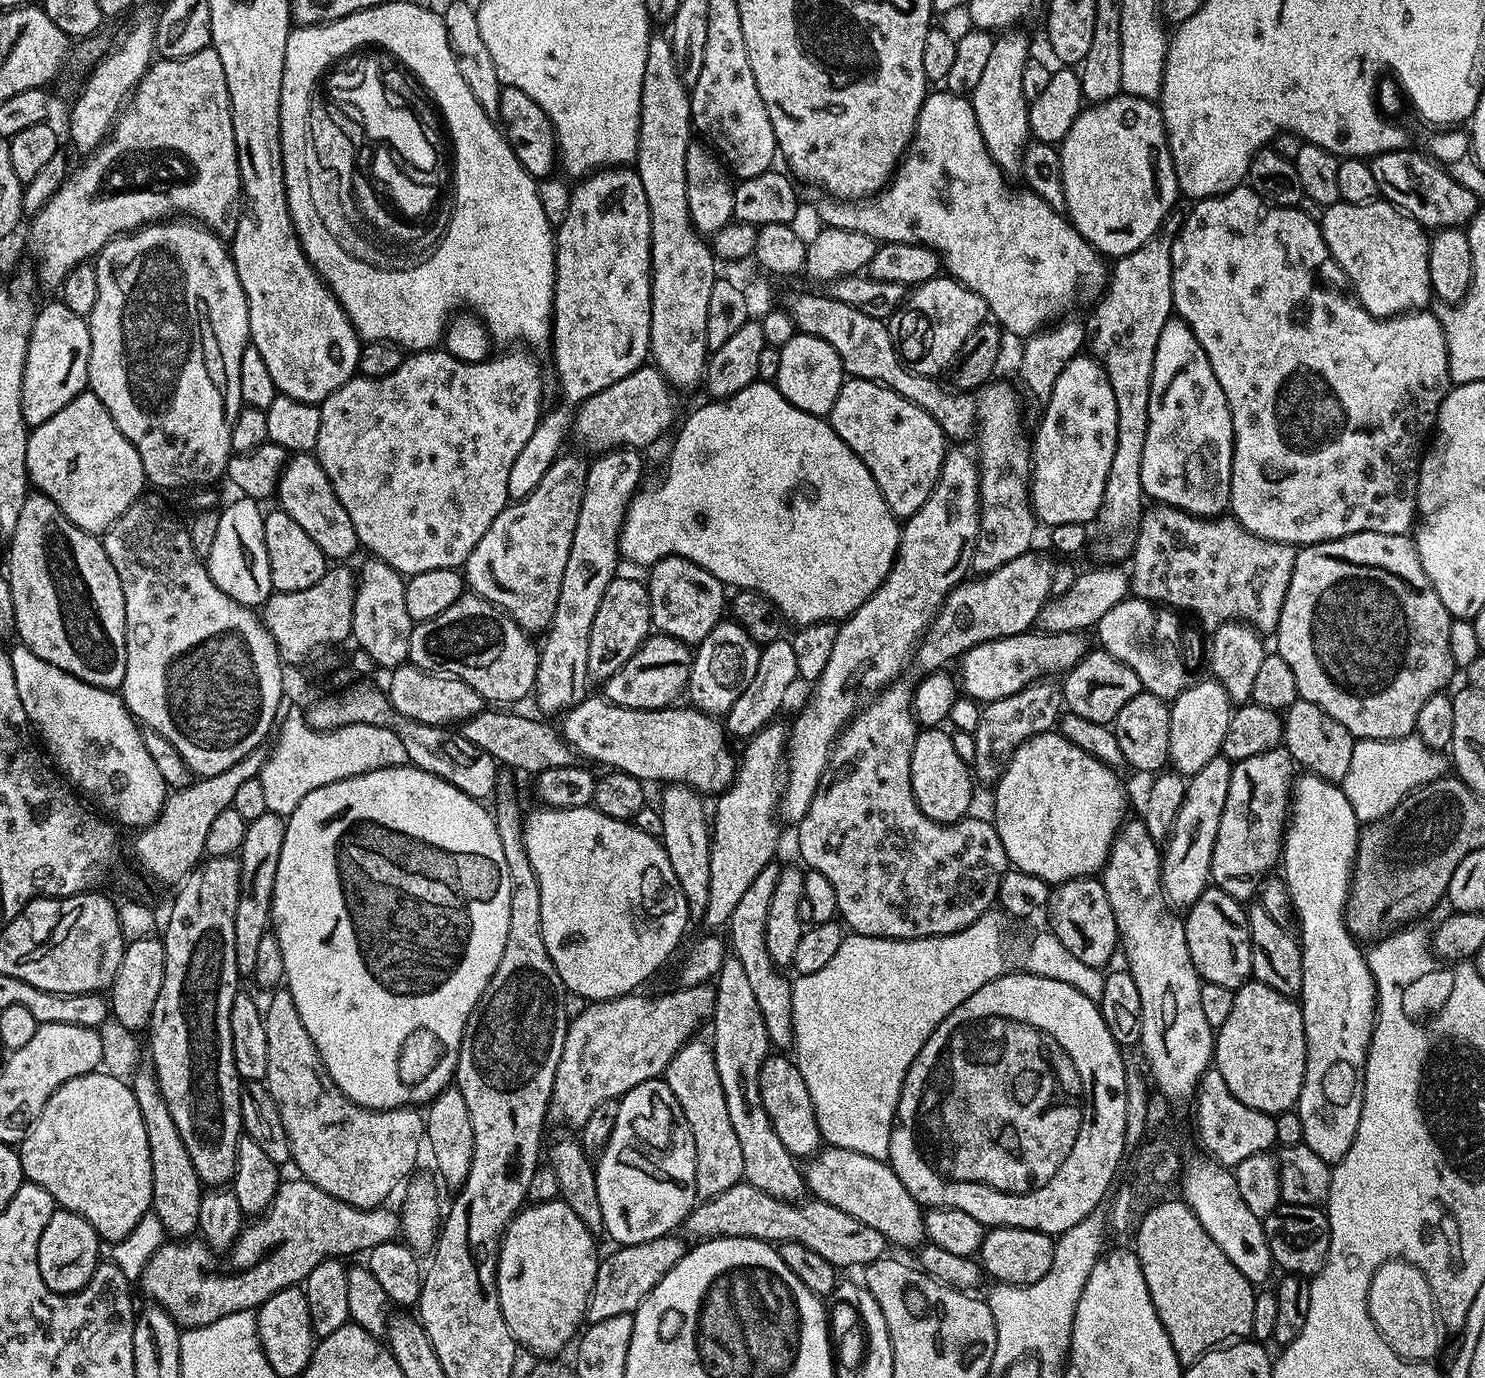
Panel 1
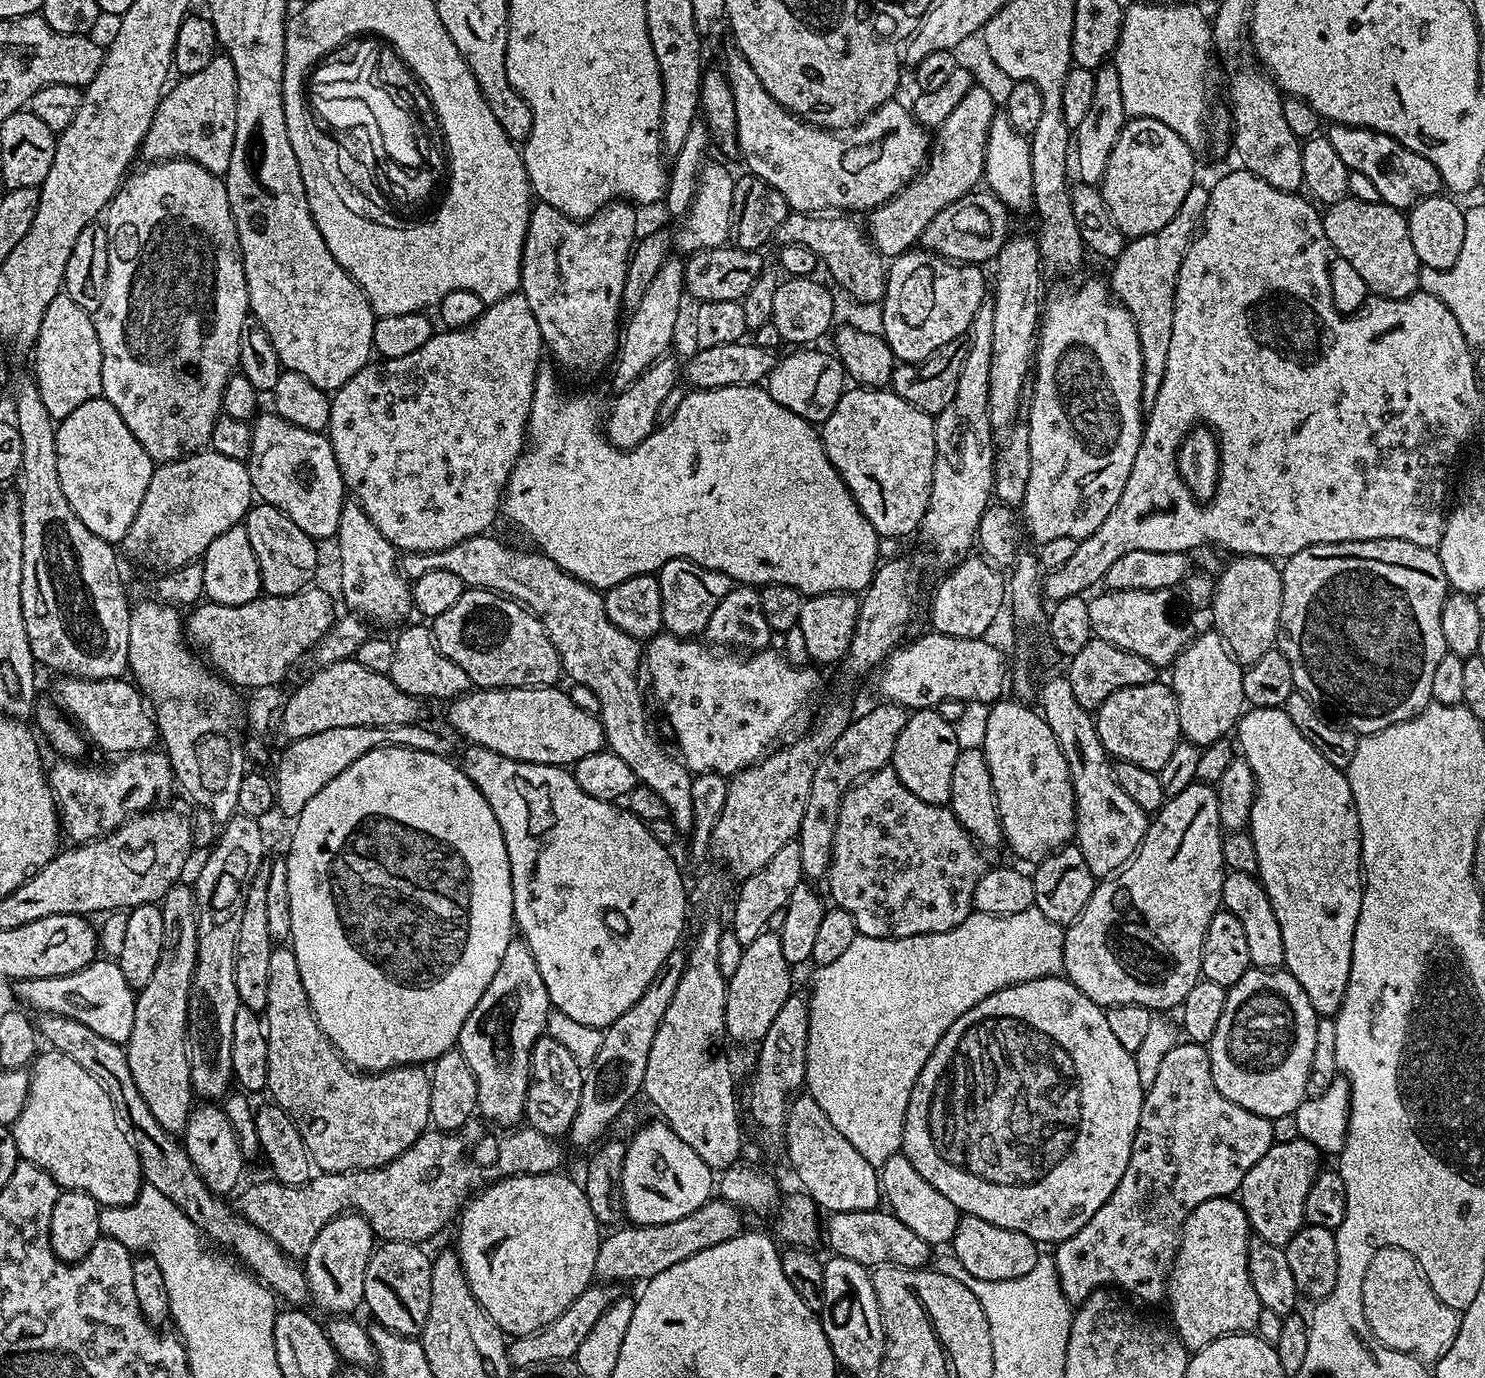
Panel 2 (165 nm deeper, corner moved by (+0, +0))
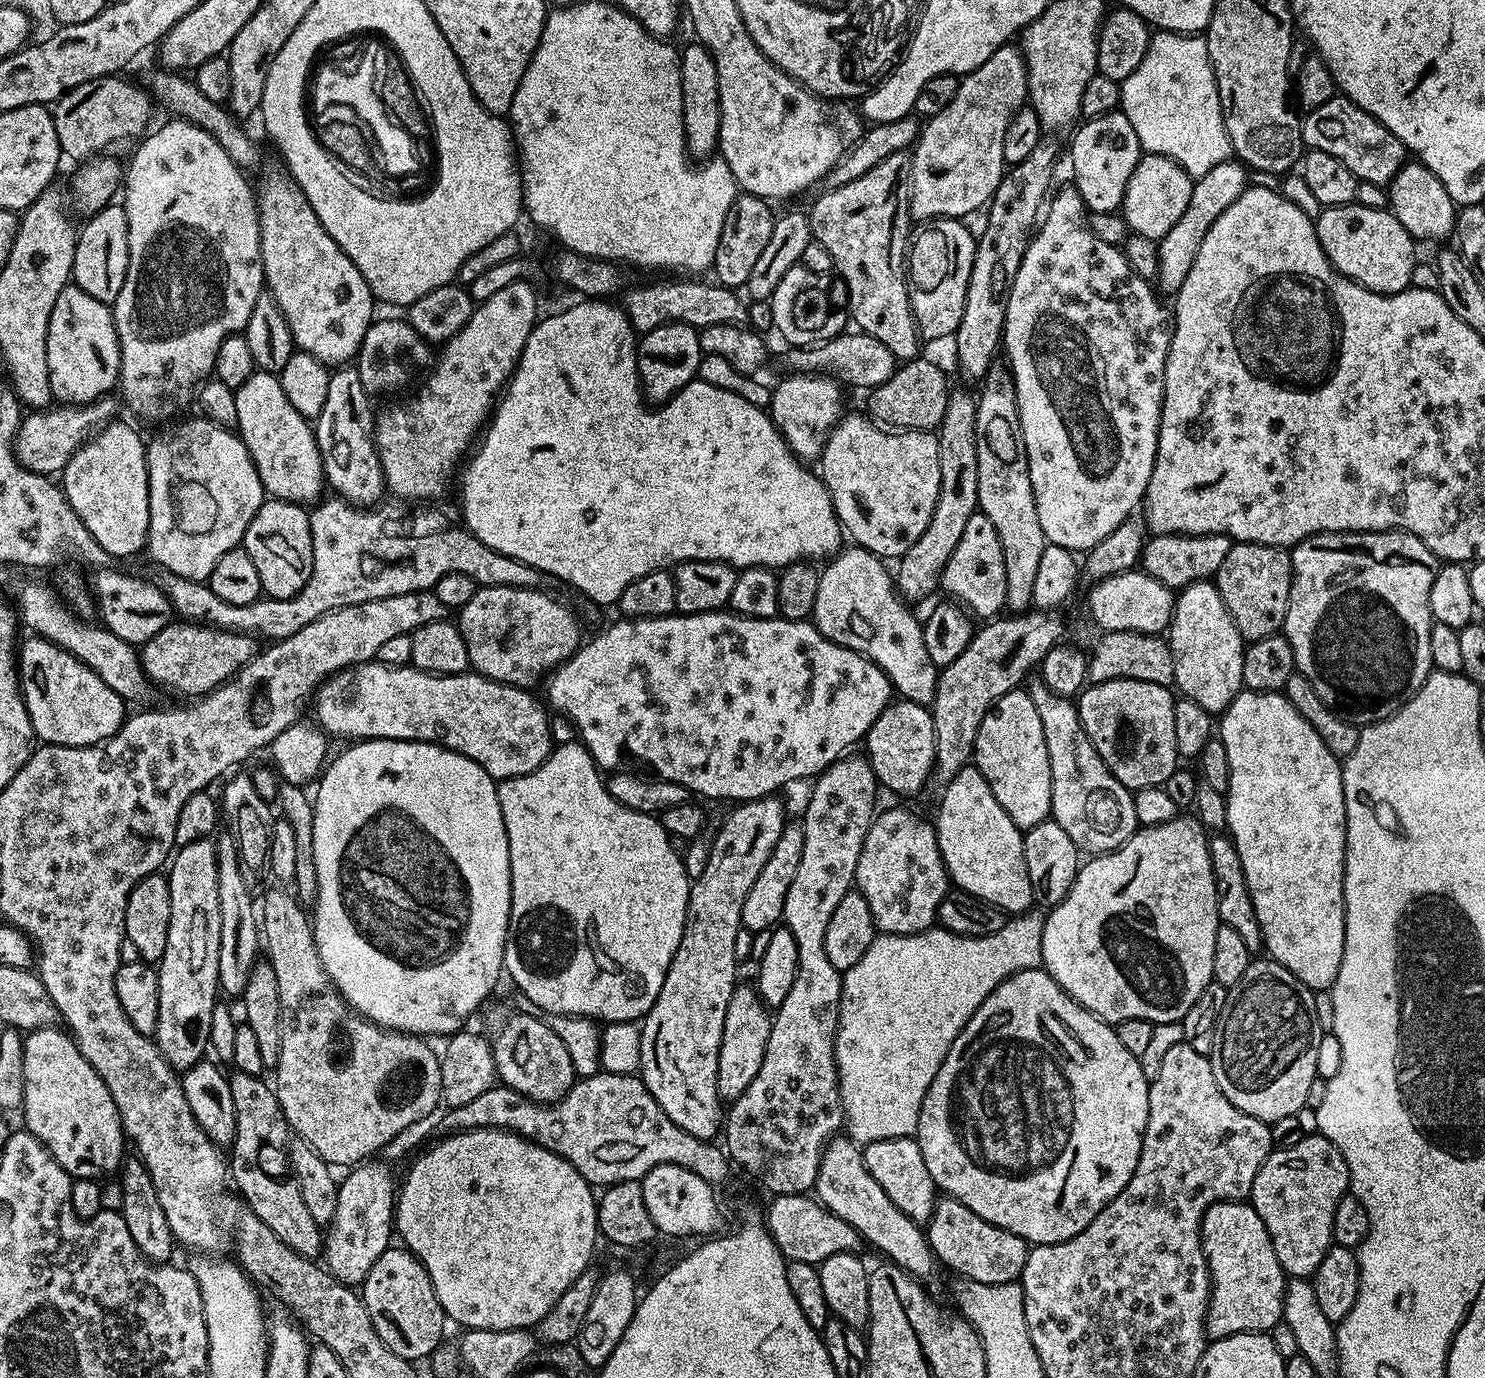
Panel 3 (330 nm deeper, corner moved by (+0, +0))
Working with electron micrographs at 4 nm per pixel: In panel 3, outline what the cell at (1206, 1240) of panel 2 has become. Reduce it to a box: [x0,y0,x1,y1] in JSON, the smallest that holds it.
[1200,1200,1286,1340]

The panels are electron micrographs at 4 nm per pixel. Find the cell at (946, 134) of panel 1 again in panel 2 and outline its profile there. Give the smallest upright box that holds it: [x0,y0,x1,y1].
[724,50,930,214]

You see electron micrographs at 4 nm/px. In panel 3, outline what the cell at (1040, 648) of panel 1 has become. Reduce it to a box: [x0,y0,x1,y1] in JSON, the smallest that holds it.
[546,610,894,802]

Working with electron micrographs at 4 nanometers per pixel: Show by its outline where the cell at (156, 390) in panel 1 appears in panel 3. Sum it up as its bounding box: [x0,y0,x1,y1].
[111,118,266,426]

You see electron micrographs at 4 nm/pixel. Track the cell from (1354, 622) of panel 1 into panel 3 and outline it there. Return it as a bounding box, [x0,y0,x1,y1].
[1282,530,1441,726]

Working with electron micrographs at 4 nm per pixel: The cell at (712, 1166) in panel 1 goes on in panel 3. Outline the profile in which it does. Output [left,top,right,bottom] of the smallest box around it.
[639,795,786,1141]

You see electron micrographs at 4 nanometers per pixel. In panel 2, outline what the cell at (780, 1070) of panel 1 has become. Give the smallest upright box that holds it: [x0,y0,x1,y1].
[782,1094,882,1213]

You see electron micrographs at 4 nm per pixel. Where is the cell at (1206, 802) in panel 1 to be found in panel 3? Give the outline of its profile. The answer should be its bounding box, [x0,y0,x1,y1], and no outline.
[1042,814,1221,1026]

